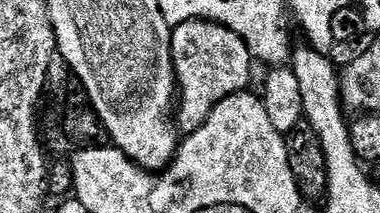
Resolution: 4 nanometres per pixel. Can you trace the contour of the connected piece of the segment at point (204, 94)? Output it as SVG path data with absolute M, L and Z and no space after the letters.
M192 20L173 26L170 51L176 82L176 125L183 134L195 133L208 119L214 105L228 95L251 88L252 58L244 39L215 21Z

